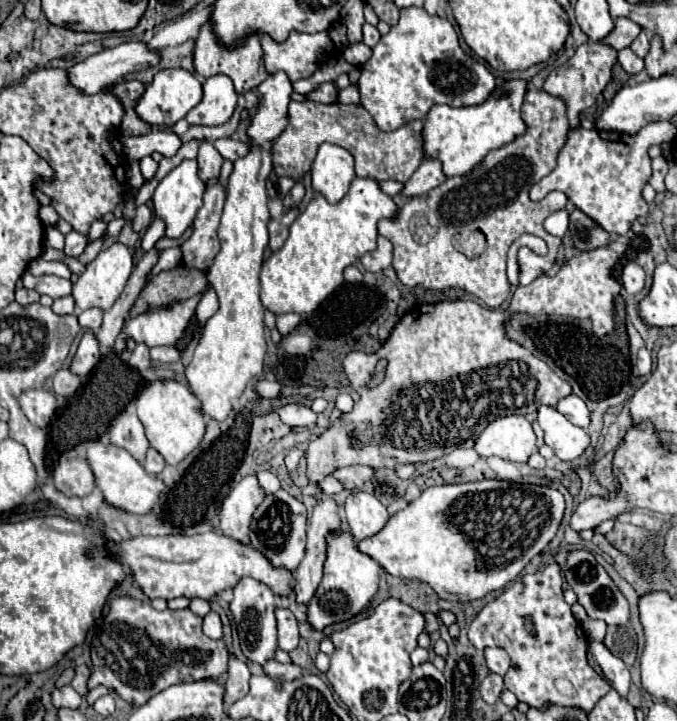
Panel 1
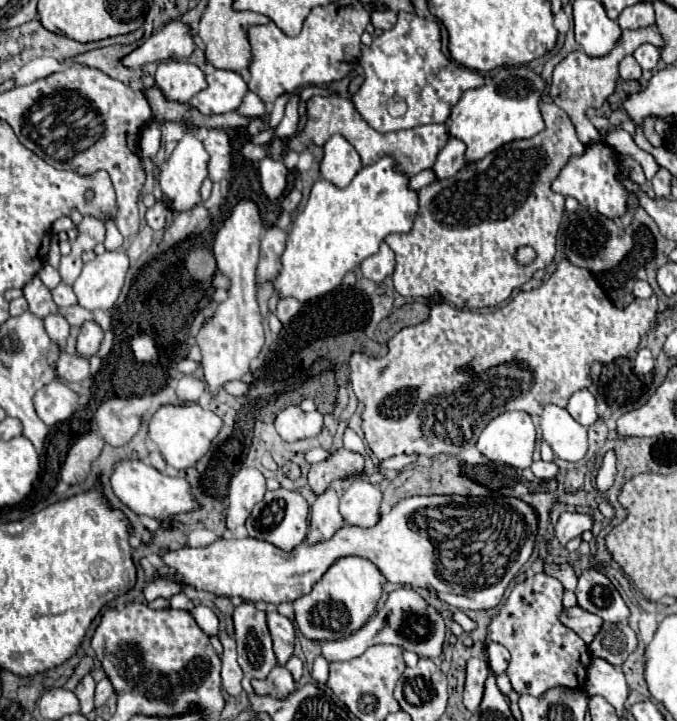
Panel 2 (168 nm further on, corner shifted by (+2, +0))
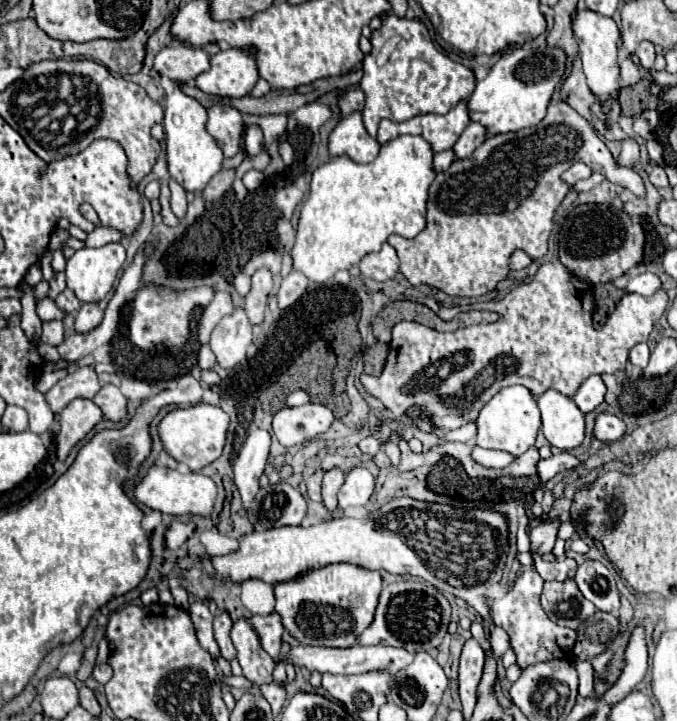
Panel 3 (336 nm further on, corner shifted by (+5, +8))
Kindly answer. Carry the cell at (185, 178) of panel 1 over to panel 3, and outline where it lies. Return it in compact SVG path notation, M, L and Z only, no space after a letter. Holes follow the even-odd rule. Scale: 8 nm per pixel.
M176 85L164 101L164 131L166 131L166 161L168 173L186 191L202 191L212 175L222 169L222 151L216 141L206 133L206 109L192 97L184 95Z

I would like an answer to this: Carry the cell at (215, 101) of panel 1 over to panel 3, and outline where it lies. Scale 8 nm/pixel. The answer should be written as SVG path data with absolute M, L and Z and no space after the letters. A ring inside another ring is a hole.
M228 49L210 57L210 69L196 77L196 87L208 95L238 99L238 97L248 95L252 87L256 85L256 81L258 81L258 71L256 71L254 55L244 49Z

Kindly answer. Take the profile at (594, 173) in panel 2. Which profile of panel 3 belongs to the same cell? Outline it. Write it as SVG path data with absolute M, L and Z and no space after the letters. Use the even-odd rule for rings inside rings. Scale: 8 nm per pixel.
M574 163L568 171L562 173L560 179L564 179L564 183L572 185L572 183L576 183L576 181L580 181L580 179L588 179L590 175L592 175L592 171L590 171L588 165L584 165L584 163Z

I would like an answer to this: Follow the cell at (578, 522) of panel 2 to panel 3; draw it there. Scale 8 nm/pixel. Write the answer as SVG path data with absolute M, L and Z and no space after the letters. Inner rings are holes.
M548 519L548 521L540 521L532 533L530 533L530 543L532 543L532 549L536 549L540 555L544 553L550 553L554 549L554 543L556 543L556 535L558 535L558 529L560 529L560 519Z

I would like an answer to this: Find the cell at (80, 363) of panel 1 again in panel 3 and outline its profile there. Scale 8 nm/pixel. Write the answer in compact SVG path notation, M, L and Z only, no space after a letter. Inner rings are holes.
M84 303L76 313L76 331L88 333L96 329L102 323L102 317L104 317L104 311L96 303Z

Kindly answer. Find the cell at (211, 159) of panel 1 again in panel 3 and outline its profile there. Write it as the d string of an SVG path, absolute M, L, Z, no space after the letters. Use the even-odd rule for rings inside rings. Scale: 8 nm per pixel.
M214 105L208 109L206 131L216 139L216 145L222 149L224 157L234 157L240 151L240 135L244 121L240 111L228 105Z

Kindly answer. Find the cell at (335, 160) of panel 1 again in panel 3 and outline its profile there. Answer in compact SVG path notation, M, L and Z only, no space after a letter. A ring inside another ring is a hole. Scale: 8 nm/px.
M352 113L344 117L328 137L328 151L332 157L348 157L356 163L370 163L376 159L380 145L364 129L362 115Z

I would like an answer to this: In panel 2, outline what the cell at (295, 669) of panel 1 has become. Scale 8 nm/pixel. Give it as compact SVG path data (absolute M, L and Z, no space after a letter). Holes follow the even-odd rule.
M273 667L271 675L267 679L263 679L263 681L253 679L251 687L253 687L255 695L261 695L261 697L271 695L277 699L285 699L295 689L295 683L293 683L293 677L287 671L287 667Z

